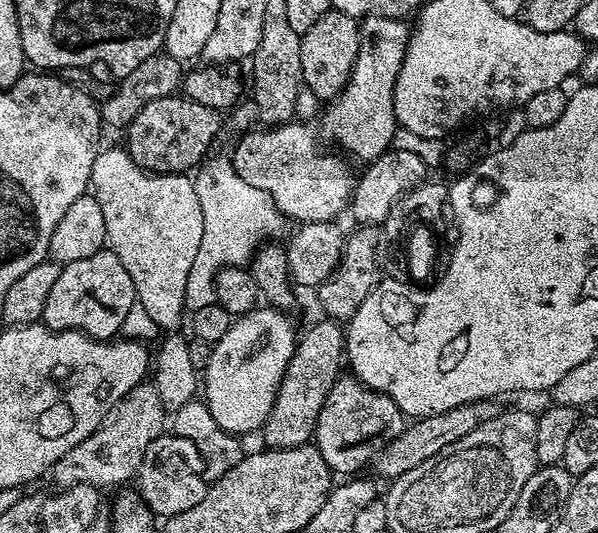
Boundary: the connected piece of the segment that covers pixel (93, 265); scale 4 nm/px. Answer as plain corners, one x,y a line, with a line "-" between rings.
104,250
93,254
93,258
81,258
81,262
69,262
60,267
57,282
53,282
53,290
49,290
49,299
45,301
42,323
53,332
84,332
93,340
106,342
122,333
125,317
134,304
133,279
129,278
117,254

